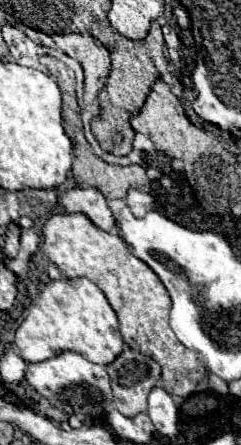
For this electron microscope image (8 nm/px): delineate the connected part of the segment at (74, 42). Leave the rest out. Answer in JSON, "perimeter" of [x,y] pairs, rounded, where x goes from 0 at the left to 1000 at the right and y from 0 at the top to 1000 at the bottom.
{"perimeter":[[[249,74],[216,83],[216,92],[232,110],[274,115],[349,151],[349,227],[398,222],[415,200],[440,191],[456,164],[461,133],[448,110],[390,83],[332,74]]]}

